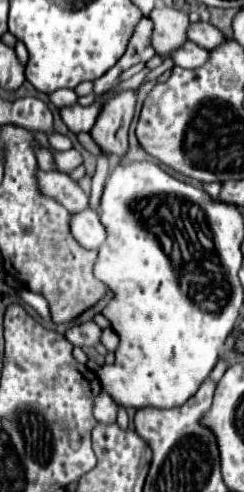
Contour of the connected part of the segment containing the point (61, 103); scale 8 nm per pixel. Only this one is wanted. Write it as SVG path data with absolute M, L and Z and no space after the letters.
M59 89L59 91L53 91L49 95L49 101L55 107L67 107L67 105L73 105L77 101L77 95L73 89Z

